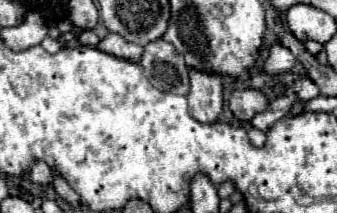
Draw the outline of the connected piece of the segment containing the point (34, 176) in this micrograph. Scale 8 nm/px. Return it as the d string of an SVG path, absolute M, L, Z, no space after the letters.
M36 159L30 167L30 179L34 183L52 183L52 171L42 159Z

